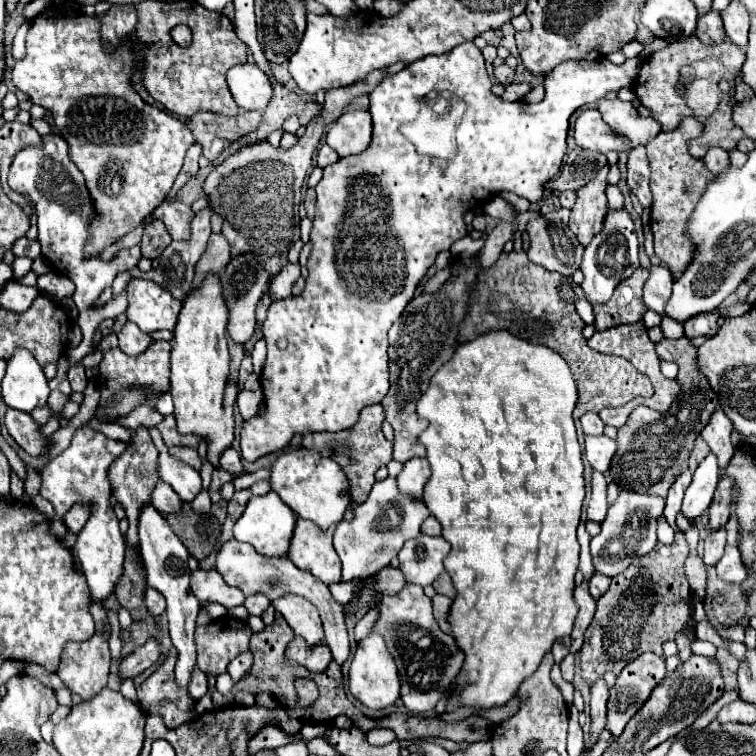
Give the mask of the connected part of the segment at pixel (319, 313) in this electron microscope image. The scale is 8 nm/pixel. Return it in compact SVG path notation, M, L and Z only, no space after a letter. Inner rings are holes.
M464 42L442 56L416 60L408 68L386 76L370 94L370 114L374 120L370 146L358 156L340 158L336 164L326 166L324 176L316 186L318 204L314 228L310 232L314 248L306 264L310 274L306 278L304 292L300 296L276 300L268 308L268 318L262 326L264 340L268 344L268 358L260 376L266 408L242 424L242 458L256 462L266 454L286 448L296 434L348 430L358 422L362 408L380 404L390 388L386 354L388 330L412 300L418 282L434 264L436 254L448 250L456 240L466 236L462 220L464 212L484 206L502 190L516 192L532 204L540 202L544 184L550 182L562 166L568 120L574 110L584 104L598 102L608 92L632 86L640 74L640 66L640 58L630 58L622 66L616 66L606 58L596 62L562 62L548 74L544 100L538 104L504 102L494 96L484 56L472 42ZM428 92L454 94L464 102L464 114L460 114L460 124L456 126L456 154L448 160L416 154L416 146L400 134L400 126L404 122L414 122L418 118L420 102L428 98ZM468 112L472 112L472 118L464 120ZM280 338L288 342L284 350L276 346Z

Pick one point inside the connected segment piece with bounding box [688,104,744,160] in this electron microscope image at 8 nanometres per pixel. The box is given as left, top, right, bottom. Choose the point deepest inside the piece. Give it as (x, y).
(719, 130)

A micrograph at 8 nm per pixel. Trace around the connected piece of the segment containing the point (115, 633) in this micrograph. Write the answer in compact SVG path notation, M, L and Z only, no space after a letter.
M108 612L108 619L111 626L111 636L109 640L109 648L112 659L121 660L122 642L120 640L120 623L118 615L114 612Z

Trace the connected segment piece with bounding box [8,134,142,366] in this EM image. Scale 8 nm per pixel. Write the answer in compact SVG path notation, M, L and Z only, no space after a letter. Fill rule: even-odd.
M58 134L42 136L40 148L26 146L24 150L18 152L14 156L12 166L10 166L8 184L10 184L10 188L14 192L30 198L30 202L32 202L32 206L36 210L36 218L38 218L38 222L36 222L36 226L38 226L38 242L42 246L42 256L50 262L50 266L56 272L66 274L76 284L76 292L74 292L74 302L78 306L78 320L76 322L82 328L84 340L82 340L82 344L78 348L74 348L74 350L68 352L70 366L74 366L88 352L94 350L92 348L92 336L94 336L98 324L104 320L104 314L102 313L111 313L111 317L109 318L114 319L121 313L124 313L128 305L126 290L112 297L110 301L99 309L92 308L94 300L102 294L104 288L112 286L112 280L116 278L118 272L134 268L138 264L138 260L140 260L142 254L140 254L140 246L134 246L130 250L122 250L110 262L102 262L100 258L92 258L92 260L84 258L84 244L90 238L88 224L90 224L90 218L92 218L92 212L94 212L90 194L88 194L86 184L84 184L84 176L80 174L80 170L76 168L76 164L66 158L66 150L62 152L64 156L60 156L58 160L54 156L48 158L48 154L44 156L44 138L58 138Z

